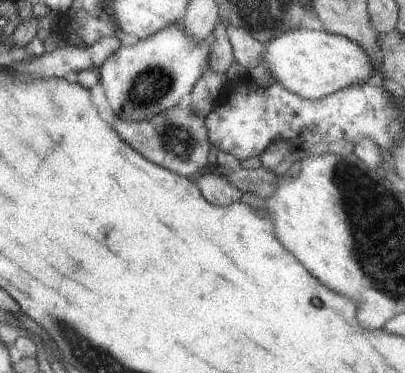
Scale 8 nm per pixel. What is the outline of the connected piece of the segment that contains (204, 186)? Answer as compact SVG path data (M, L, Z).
M213 172L198 176L193 183L204 200L213 205L220 206L238 202L243 193L238 187L230 184L226 178Z

